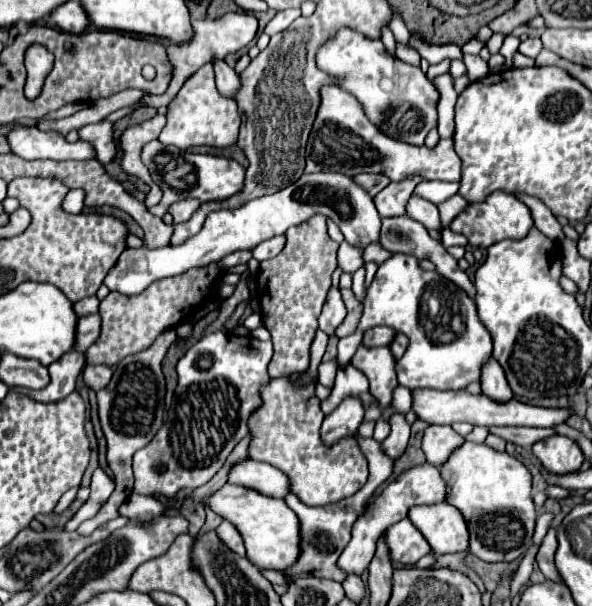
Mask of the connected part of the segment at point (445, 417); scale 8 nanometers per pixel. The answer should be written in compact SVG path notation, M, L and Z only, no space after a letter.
M411 390L413 404L411 410L415 416L427 424L453 424L453 422L469 422L473 426L535 426L535 428L551 428L555 424L565 422L571 412L569 410L553 410L553 408L539 408L539 406L529 406L519 400L509 400L505 404L493 402L485 394L481 396L471 396L467 390L447 390L447 392L437 392L437 390Z

